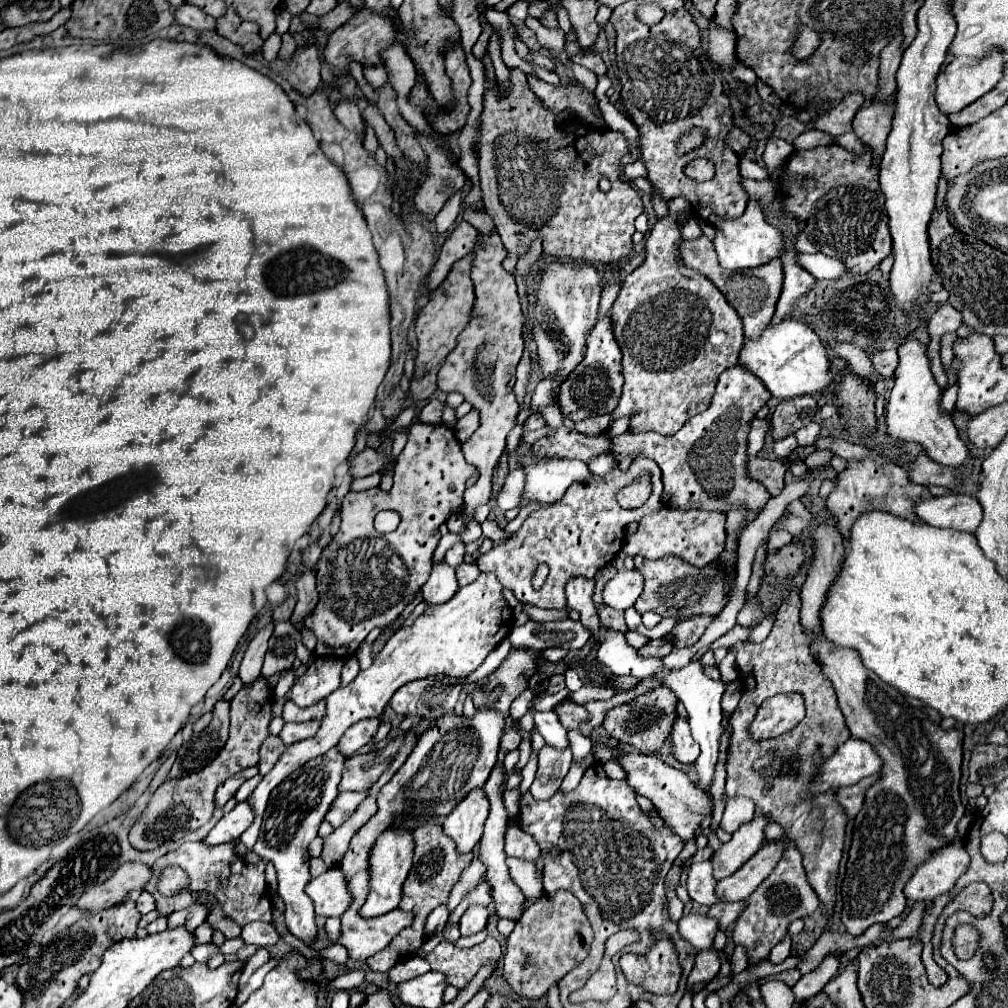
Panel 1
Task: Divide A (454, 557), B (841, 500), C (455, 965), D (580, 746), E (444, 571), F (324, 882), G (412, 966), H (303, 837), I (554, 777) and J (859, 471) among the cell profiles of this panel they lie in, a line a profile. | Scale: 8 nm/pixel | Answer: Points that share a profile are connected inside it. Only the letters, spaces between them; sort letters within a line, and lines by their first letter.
A
B J
C
D
E
F
G
H
I

